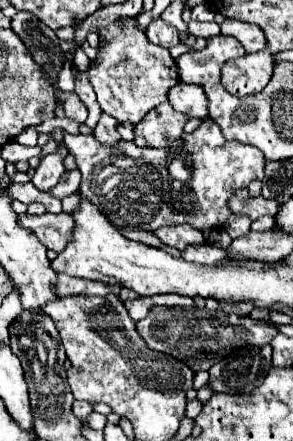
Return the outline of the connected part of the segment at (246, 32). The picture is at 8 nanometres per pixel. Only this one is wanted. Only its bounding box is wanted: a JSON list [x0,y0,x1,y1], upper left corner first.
[220,19,266,53]

